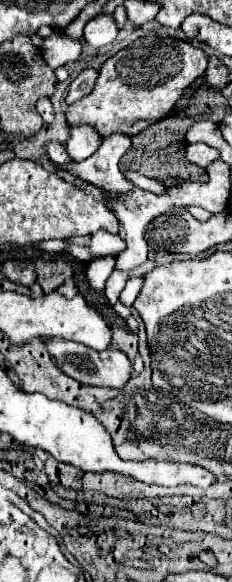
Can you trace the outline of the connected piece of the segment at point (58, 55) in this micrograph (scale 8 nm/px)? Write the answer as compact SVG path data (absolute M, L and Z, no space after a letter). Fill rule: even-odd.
M55 32L53 36L49 36L43 42L41 52L43 52L43 58L47 60L47 64L55 70L59 66L65 66L67 62L77 60L77 56L81 52L81 42L71 40L71 38L63 38L59 32Z

